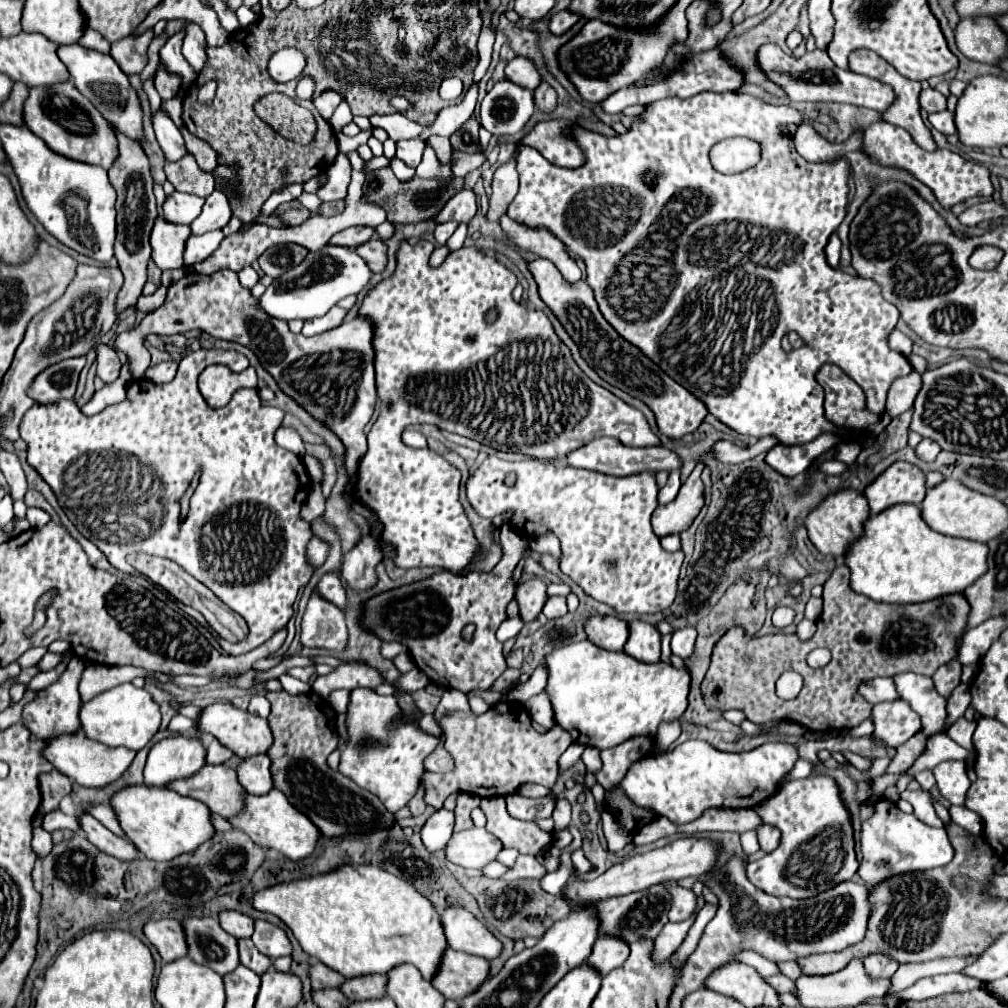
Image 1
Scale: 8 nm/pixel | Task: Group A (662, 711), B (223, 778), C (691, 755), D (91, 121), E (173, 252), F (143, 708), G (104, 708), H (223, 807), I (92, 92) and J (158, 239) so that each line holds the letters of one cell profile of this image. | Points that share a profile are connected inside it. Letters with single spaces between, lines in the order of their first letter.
A
B H
C
D
E J
F G
I

